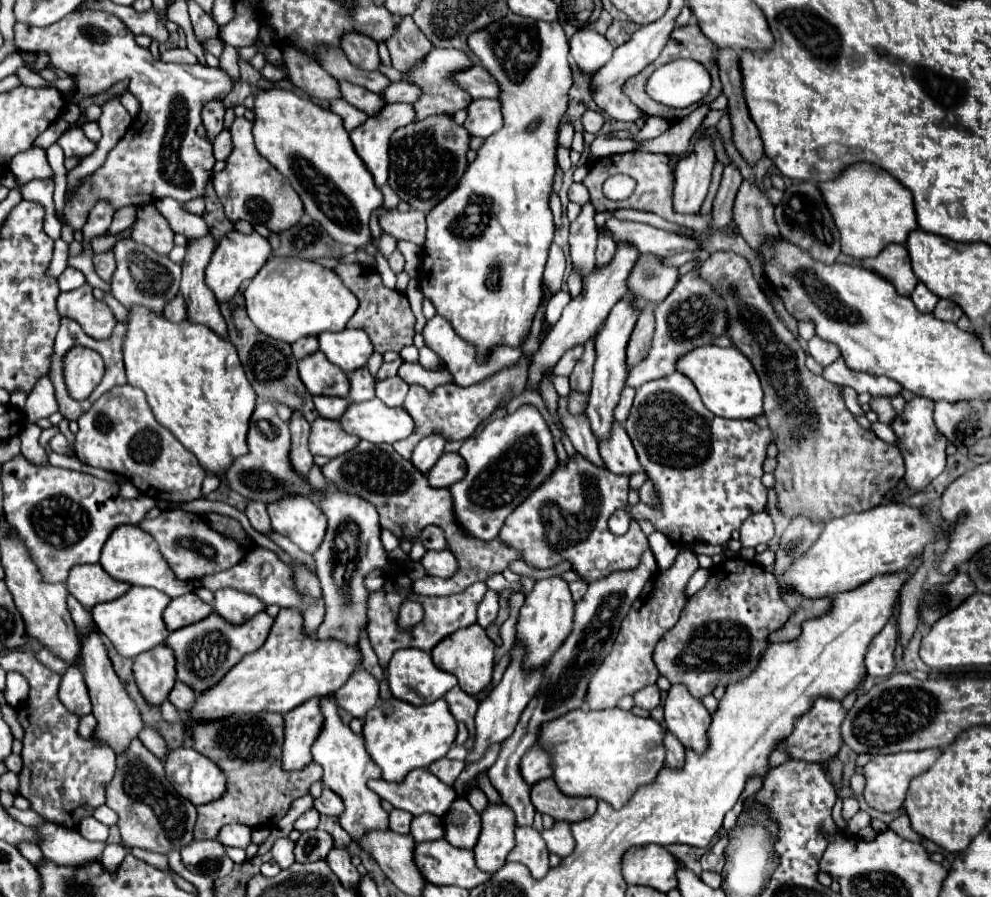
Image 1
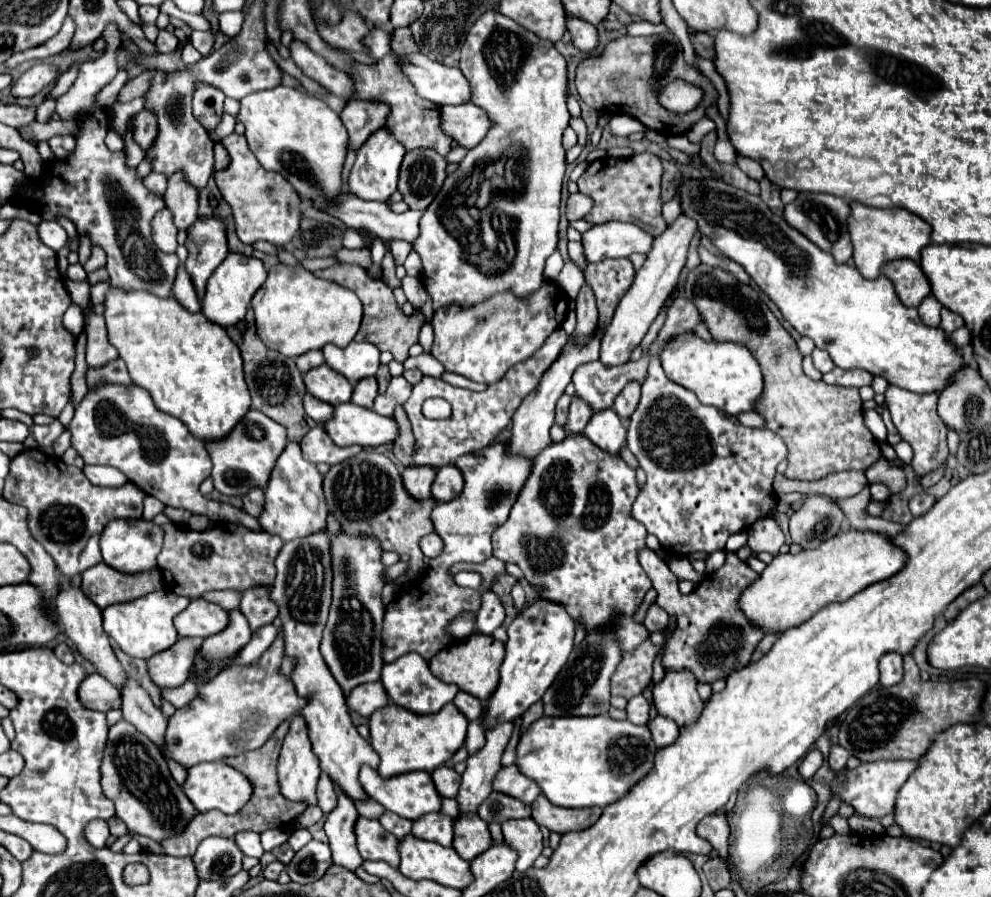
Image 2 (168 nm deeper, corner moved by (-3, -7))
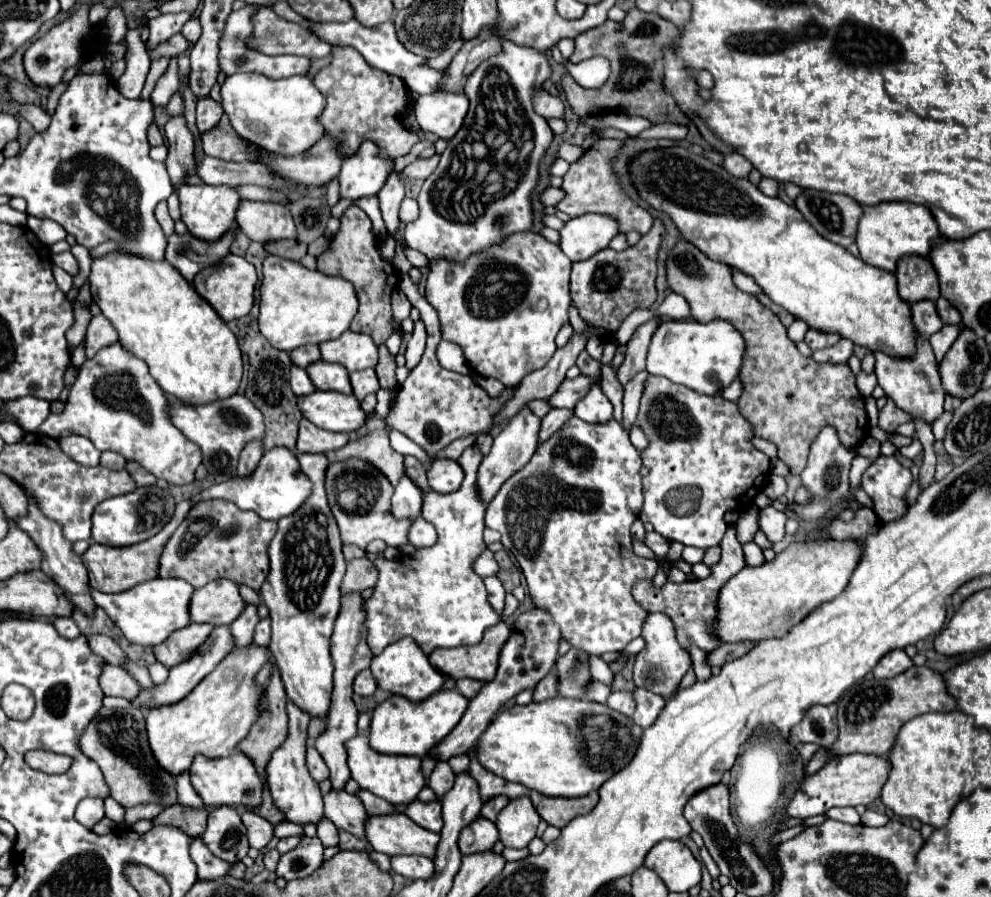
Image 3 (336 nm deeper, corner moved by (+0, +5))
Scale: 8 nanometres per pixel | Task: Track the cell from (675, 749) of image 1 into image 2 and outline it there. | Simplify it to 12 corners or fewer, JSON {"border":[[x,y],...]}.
{"border":[[657,716],[649,722],[657,748],[679,738],[673,720]]}

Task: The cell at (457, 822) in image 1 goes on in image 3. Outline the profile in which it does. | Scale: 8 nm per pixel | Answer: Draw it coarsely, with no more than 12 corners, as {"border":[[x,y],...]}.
{"border":[[478,818],[464,828],[458,846],[464,856],[492,850],[496,824]]}

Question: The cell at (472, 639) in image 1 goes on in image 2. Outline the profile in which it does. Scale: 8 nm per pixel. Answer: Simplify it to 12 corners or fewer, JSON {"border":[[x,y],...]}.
{"border":[[473,632],[439,650],[431,672],[487,700],[497,688],[503,642]]}

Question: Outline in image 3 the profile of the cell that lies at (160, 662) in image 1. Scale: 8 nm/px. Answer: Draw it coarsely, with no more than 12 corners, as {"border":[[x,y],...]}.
{"border":[[192,624],[154,648],[166,668],[188,660],[216,626]]}

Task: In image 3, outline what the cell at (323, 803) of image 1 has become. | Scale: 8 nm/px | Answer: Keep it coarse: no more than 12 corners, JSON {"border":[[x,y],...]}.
{"border":[[312,744],[306,750],[306,766],[316,782],[330,770]]}

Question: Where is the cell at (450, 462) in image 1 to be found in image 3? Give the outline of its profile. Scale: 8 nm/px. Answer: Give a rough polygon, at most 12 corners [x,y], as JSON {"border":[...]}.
{"border":[[438,458],[428,484],[438,494],[460,488],[464,472],[456,460]]}

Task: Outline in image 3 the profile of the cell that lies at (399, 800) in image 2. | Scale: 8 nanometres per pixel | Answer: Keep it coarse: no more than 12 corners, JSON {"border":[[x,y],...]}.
{"border":[[368,734],[346,740],[360,788],[410,804],[426,780],[416,756],[380,754]]}

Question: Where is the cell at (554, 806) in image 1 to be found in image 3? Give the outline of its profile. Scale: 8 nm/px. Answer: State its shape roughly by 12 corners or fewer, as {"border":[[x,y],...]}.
{"border":[[530,792],[536,812],[556,828],[588,814],[598,792],[550,798]]}

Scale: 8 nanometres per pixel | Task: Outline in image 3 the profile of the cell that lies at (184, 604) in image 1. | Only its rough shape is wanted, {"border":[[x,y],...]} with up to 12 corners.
{"border":[[232,580],[198,588],[192,622],[230,626],[246,602]]}

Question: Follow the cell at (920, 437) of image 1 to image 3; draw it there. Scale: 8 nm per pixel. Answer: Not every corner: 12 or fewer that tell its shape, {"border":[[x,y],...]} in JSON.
{"border":[[926,338],[910,358],[874,352],[878,384],[912,418],[934,422],[944,388]]}

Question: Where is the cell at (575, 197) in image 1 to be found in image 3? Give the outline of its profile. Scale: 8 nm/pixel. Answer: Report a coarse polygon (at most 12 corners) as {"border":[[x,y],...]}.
{"border":[[546,188],[540,192],[544,206],[556,206],[564,198],[560,188]]}

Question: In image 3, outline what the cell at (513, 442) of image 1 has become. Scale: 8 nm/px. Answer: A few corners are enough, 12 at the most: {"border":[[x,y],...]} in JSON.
{"border":[[478,446],[452,494],[428,492],[438,540],[376,558],[366,644],[478,644],[502,622],[474,562],[486,504]]}

